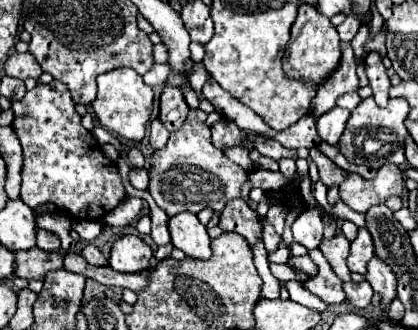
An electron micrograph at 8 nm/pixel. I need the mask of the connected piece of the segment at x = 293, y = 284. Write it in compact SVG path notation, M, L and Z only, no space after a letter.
M296 280L280 282L280 288L286 288L286 290L288 290L288 294L290 294L290 298L292 298L294 302L300 302L300 304L304 304L304 306L312 308L312 310L322 312L322 310L326 310L326 308L328 308L328 304L324 304L316 294L308 292L308 290L306 290L300 282L296 282Z

